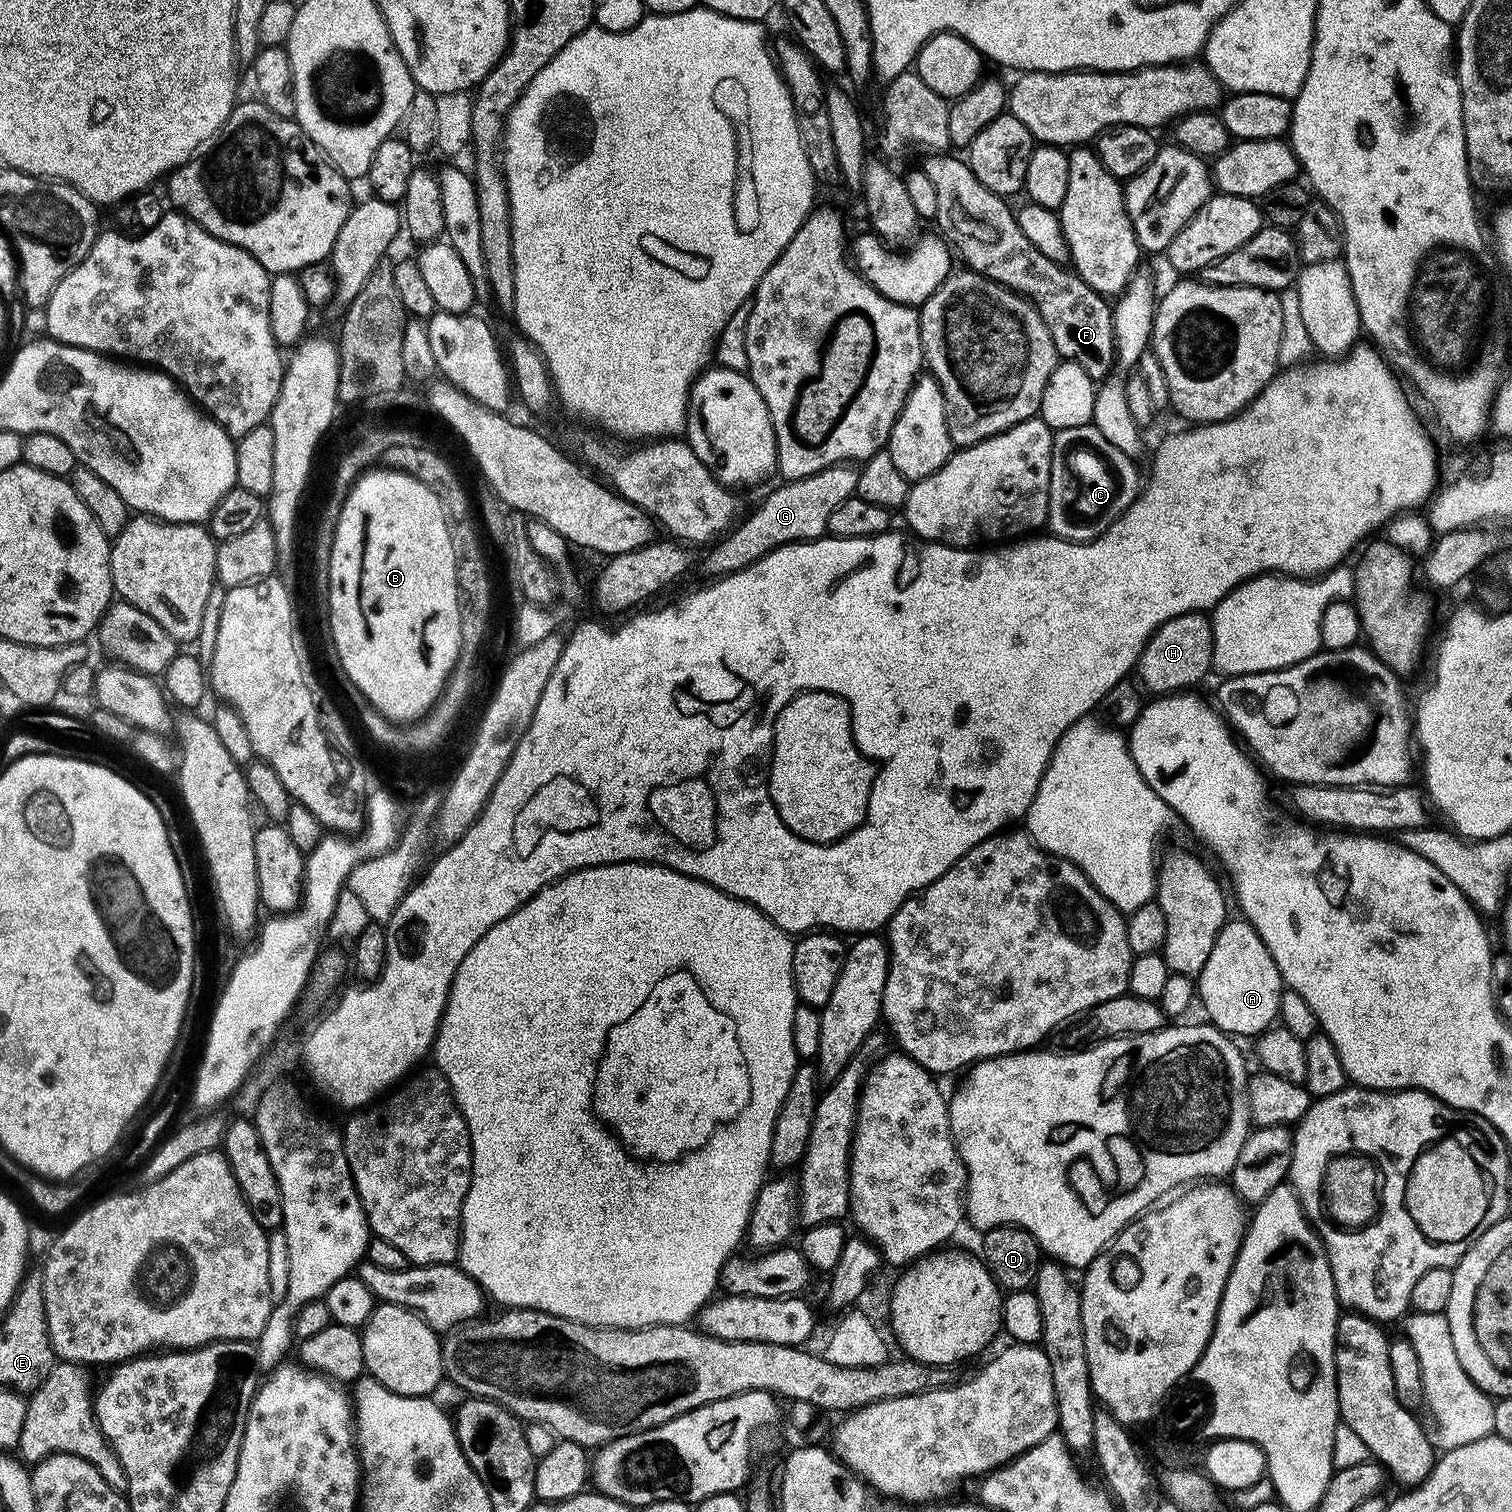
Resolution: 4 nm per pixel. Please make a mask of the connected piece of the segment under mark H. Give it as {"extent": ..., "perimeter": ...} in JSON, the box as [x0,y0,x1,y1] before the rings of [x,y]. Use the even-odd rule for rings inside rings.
{"extent":[1134,612,1214,694],"perimeter":[[[1187,612],[1170,618],[1148,640],[1134,669],[1139,683],[1152,694],[1171,694],[1195,689],[1199,680],[1213,671],[1214,634],[1211,619],[1204,612]]]}

